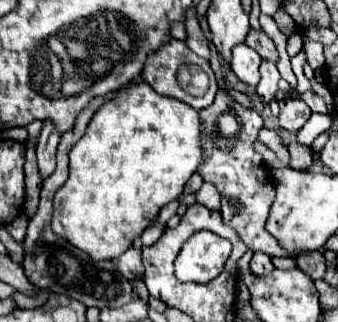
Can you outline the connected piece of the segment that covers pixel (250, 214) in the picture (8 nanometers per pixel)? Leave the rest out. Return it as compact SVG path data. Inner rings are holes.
M218 90L214 104L200 110L200 118L202 118L202 146L206 152L206 160L198 172L202 174L204 182L212 182L220 190L220 194L222 194L222 210L220 210L222 220L240 234L240 238L244 240L244 244L250 250L254 250L254 252L260 250L260 252L266 252L270 256L280 256L280 258L292 258L280 246L280 242L266 230L266 220L268 220L276 190L274 190L272 178L268 176L268 172L264 168L262 156L258 152L254 152L254 148L252 148L252 142L258 138L258 132L262 128L260 114L240 106L226 90ZM224 112L232 112L240 122L240 132L238 132L232 148L216 146L216 138L214 138L216 136L216 122Z

